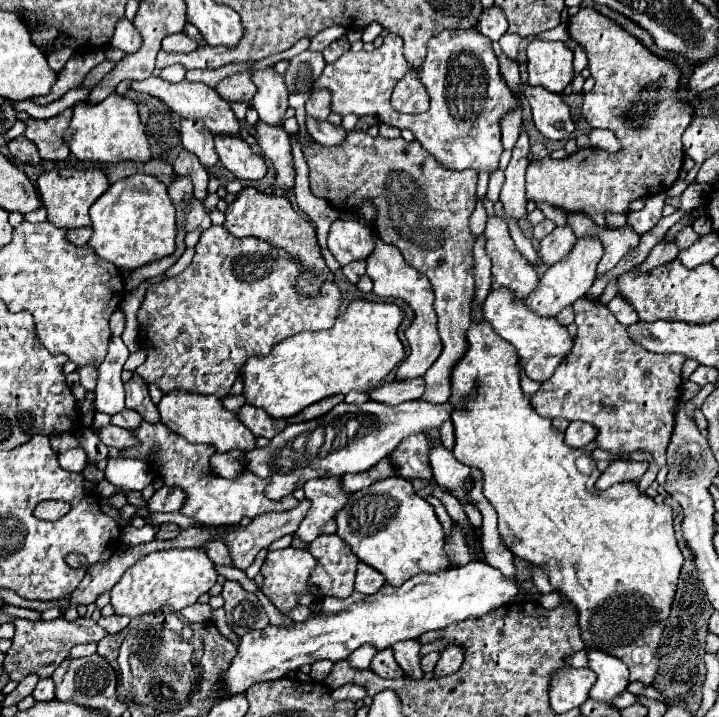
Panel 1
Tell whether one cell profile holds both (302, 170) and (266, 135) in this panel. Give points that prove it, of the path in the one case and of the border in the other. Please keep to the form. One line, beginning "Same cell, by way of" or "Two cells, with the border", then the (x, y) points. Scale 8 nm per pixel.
Two cells, with the border (291, 136), (290, 139), (292, 144), (292, 153), (294, 156), (294, 165), (296, 170), (295, 187), (293, 190)

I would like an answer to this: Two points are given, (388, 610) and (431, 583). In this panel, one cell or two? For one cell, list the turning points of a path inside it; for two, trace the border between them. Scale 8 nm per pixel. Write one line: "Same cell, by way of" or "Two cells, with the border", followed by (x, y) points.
Same cell, by way of (410, 595)

